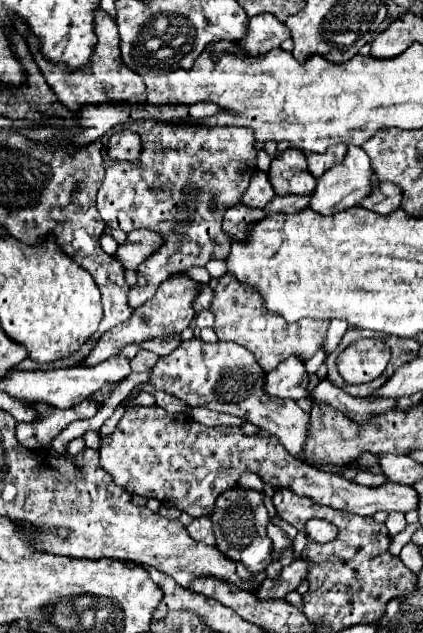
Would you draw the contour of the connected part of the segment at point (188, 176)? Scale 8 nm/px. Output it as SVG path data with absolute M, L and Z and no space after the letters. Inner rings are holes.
M138 122L134 130L142 130L140 160L118 162L103 148L106 178L98 190L98 212L108 228L120 228L124 232L146 228L158 232L164 240L164 244L138 266L138 282L128 292L130 308L148 302L168 276L194 266L206 266L206 262L230 254L232 244L222 232L222 216L242 200L242 192L256 170L256 140L248 127L202 128ZM176 139L192 139L192 154L188 142L176 142Z

